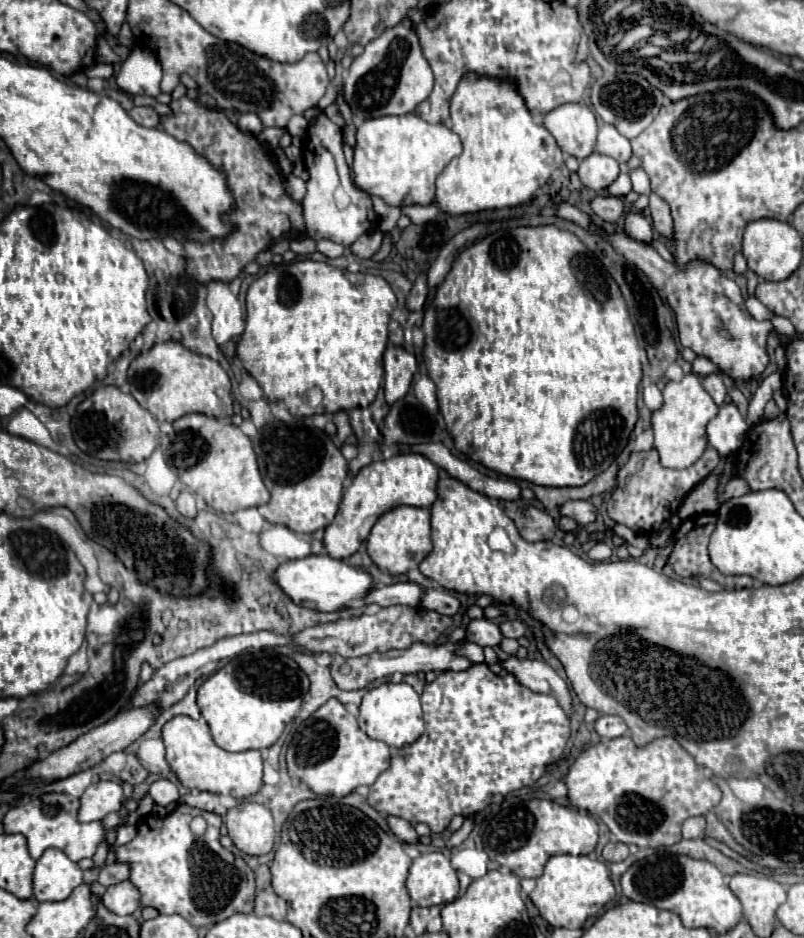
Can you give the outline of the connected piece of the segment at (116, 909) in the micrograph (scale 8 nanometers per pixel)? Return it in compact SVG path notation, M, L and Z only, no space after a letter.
M129 880L109 886L107 892L103 894L103 904L113 914L119 914L119 916L133 914L139 908L139 890L133 888Z

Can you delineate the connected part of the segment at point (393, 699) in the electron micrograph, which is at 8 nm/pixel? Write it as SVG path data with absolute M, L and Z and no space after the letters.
M385 682L369 690L361 702L359 726L369 738L381 740L393 748L401 748L405 744L415 742L423 734L423 710L421 710L419 694L405 682L399 684Z

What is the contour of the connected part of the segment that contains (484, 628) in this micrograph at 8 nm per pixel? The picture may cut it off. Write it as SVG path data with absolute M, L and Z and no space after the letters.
M479 618L479 620L471 620L469 626L467 626L467 634L465 634L465 640L467 642L475 642L479 646L497 646L501 642L501 632L499 632L499 626L493 624L491 620L485 620L485 618Z

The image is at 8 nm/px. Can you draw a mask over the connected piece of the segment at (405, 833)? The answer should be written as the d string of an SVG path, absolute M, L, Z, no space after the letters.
M387 816L387 824L389 824L389 830L401 840L401 842L417 842L417 832L413 830L413 826L403 820L403 818L397 818L397 816Z

